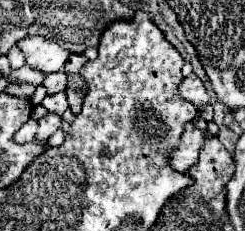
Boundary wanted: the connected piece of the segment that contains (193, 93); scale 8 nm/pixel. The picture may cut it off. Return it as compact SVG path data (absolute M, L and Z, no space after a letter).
M191 73L189 77L183 79L183 83L179 85L179 93L183 99L191 101L198 109L209 103L209 91L205 89L203 81L195 73Z

